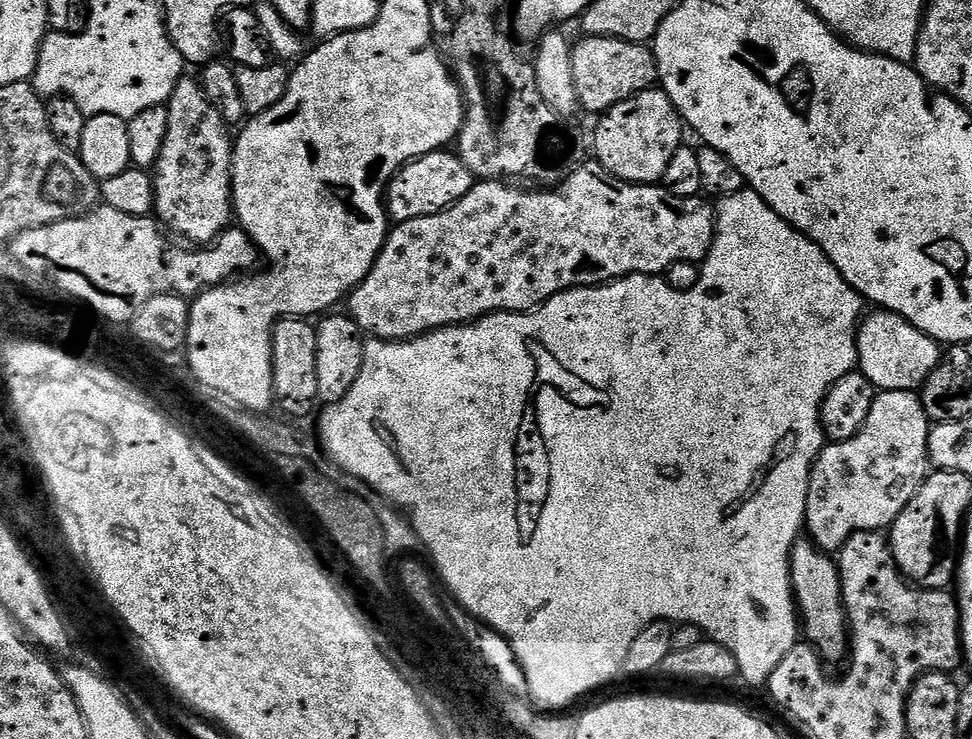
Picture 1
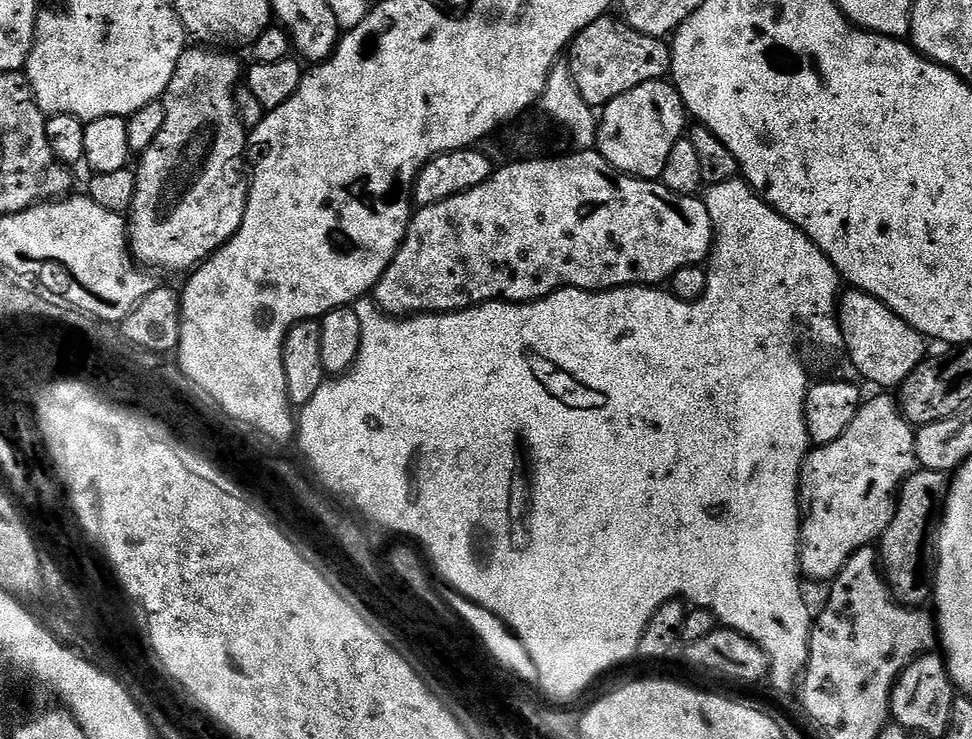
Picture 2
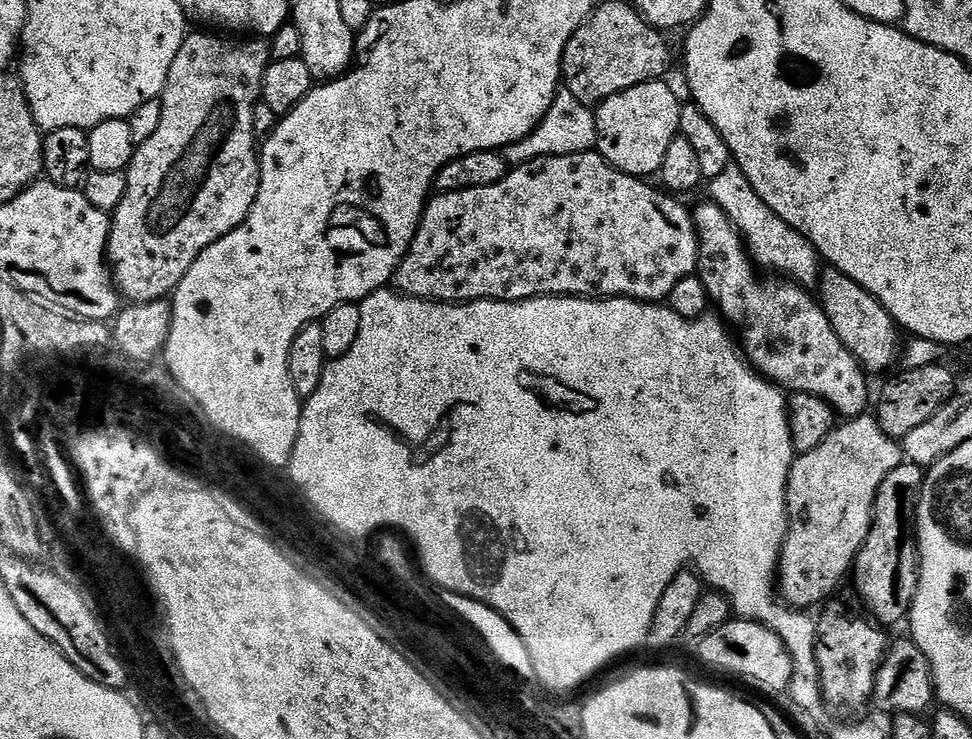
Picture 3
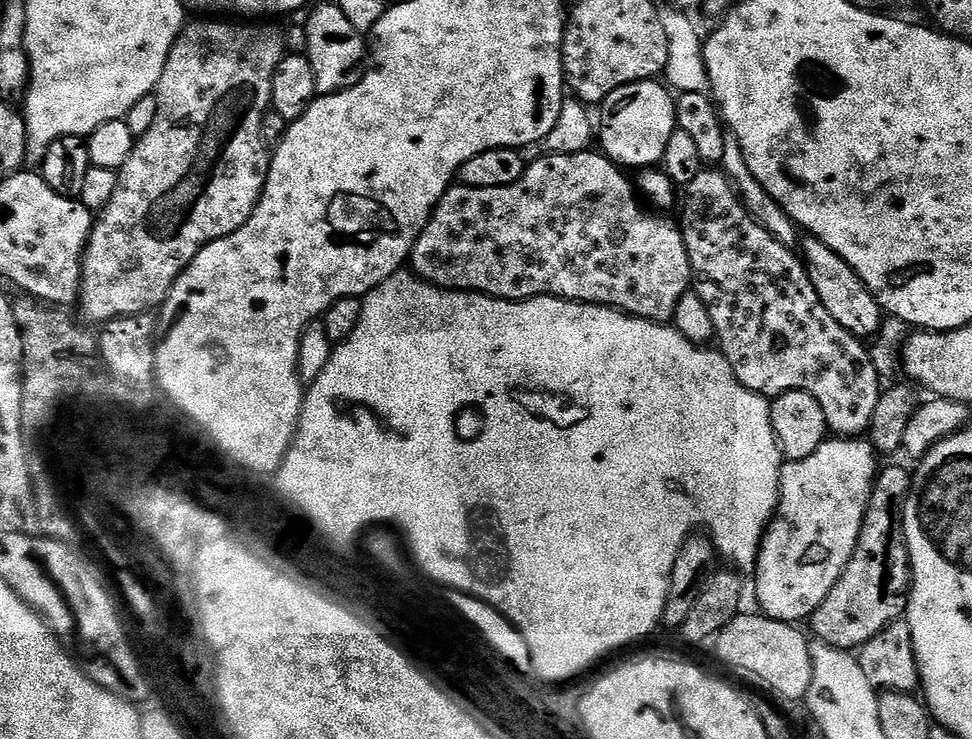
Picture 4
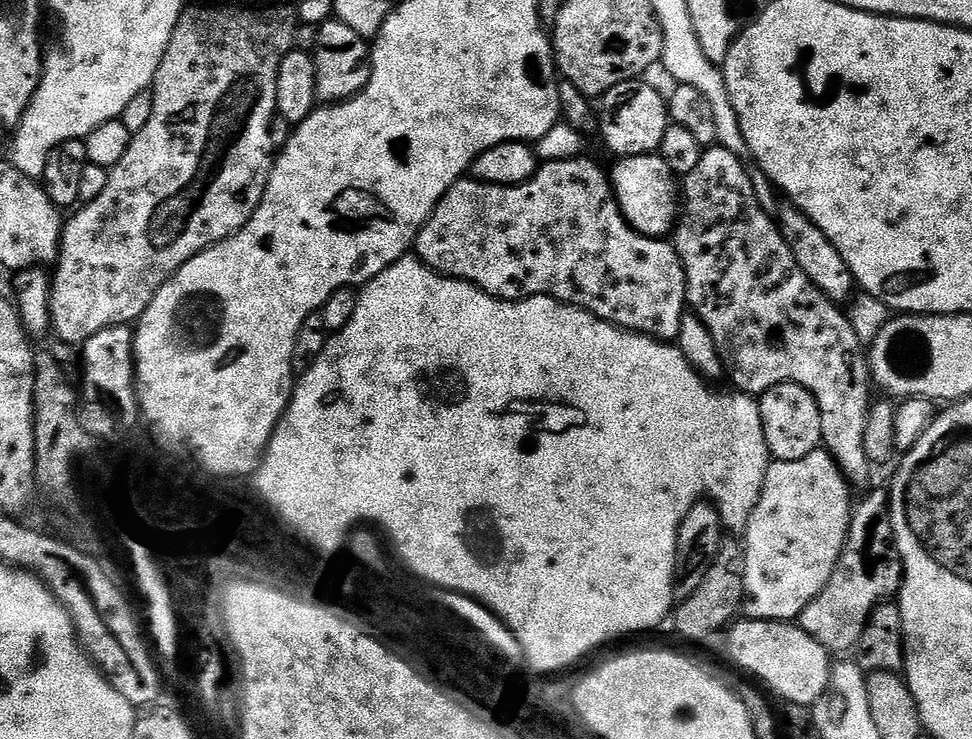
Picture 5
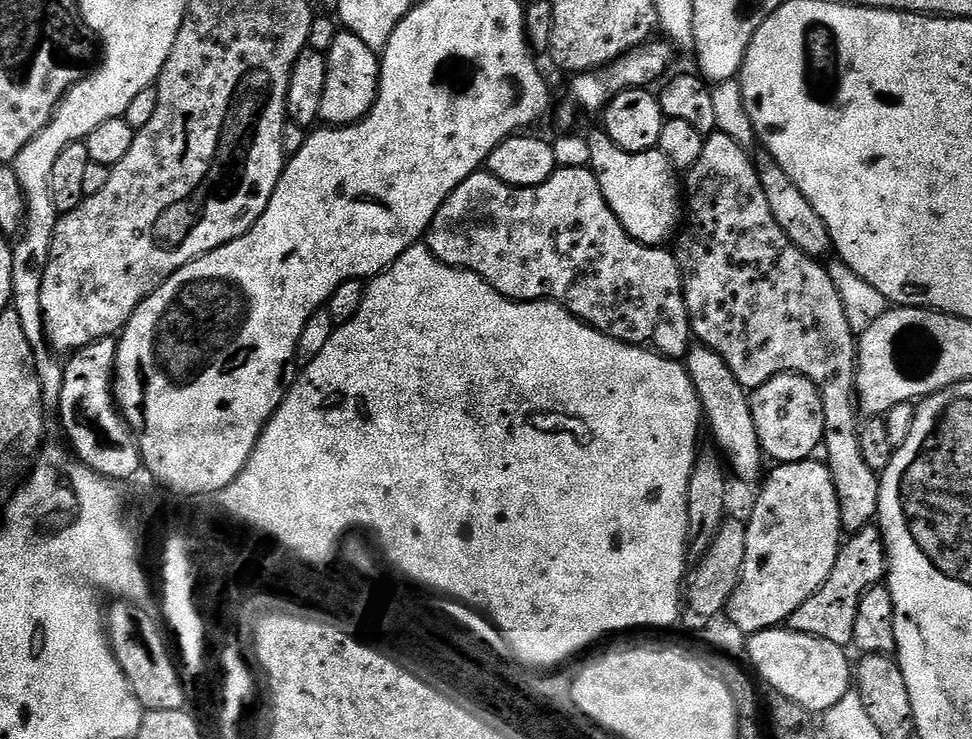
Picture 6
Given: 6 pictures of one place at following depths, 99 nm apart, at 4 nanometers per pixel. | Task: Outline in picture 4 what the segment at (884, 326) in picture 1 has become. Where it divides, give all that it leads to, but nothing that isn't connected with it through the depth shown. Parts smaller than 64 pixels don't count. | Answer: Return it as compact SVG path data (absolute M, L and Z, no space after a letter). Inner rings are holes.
M805 235L803 240L798 248L799 255L804 261L810 286L814 286L830 318L834 318L834 322L838 322L842 330L848 330L854 336L875 337L882 323L882 309L879 302L873 298L872 291L865 286L862 278L858 278L858 274L845 260L838 258L838 254L834 254L834 250L830 250L830 246L826 246L817 236ZM803 240L804 245L802 245Z

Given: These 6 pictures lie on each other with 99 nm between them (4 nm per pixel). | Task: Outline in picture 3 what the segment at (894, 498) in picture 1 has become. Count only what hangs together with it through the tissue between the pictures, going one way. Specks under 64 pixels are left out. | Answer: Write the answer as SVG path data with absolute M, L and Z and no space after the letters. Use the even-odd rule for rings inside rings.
M865 414L863 416L853 416L845 419L839 426L833 428L832 433L826 438L826 442L822 442L822 446L814 446L814 450L809 452L801 452L793 459L792 469L788 475L788 536L784 539L784 549L780 551L780 567L778 569L778 592L781 597L791 607L797 610L811 609L811 604L816 604L819 600L827 601L832 591L839 586L844 580L844 575L853 571L856 563L856 556L862 550L862 546L866 542L866 538L872 529L872 511L876 508L876 495L882 486L882 482L886 482L886 474L890 474L890 470L894 470L902 463L902 448L895 440L891 440L884 433L879 421L875 415Z

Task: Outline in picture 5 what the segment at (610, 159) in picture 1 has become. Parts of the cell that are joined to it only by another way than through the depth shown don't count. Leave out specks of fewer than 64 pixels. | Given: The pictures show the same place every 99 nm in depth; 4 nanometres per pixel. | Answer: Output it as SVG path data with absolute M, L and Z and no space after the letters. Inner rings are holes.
M637 78L627 80L614 86L598 100L599 129L598 136L604 139L604 144L613 152L616 158L626 156L650 155L659 153L662 134L666 134L669 126L668 105L665 93L660 93L652 84L647 84L647 79Z

